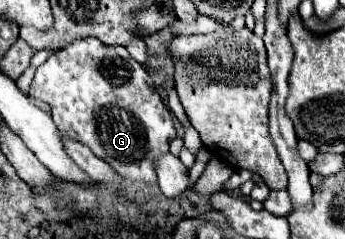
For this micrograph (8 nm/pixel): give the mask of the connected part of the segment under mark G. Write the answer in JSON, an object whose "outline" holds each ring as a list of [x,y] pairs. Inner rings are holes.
{"outline":[[[98,38],[74,40],[36,68],[28,96],[48,102],[58,130],[86,144],[122,178],[156,182],[154,164],[168,152],[176,128],[152,78],[148,88],[148,72],[124,46],[106,46]]]}

